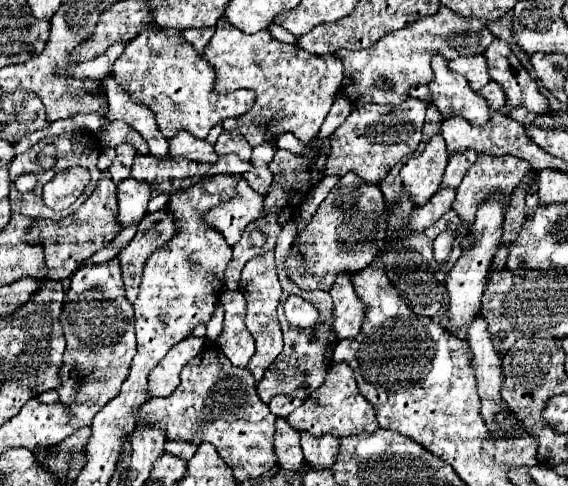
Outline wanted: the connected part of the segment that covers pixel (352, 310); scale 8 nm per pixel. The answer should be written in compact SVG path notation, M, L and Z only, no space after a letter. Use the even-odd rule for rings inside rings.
M348 272L336 276L336 282L330 288L330 296L334 300L332 322L330 322L330 330L334 332L334 336L338 340L358 336L362 328L362 318L366 314L366 306L358 298L352 286L352 276Z

